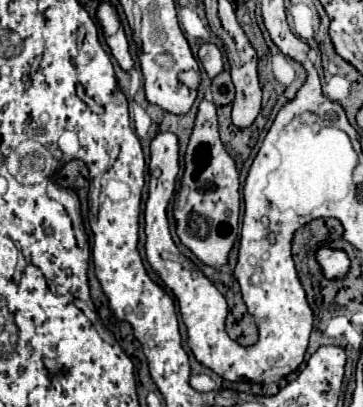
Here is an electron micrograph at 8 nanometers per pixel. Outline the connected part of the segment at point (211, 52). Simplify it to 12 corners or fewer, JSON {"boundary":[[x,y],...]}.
{"boundary":[[204,43],[198,59],[210,77],[224,69],[222,53],[214,43]]}

